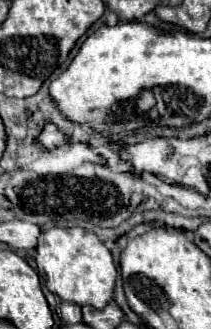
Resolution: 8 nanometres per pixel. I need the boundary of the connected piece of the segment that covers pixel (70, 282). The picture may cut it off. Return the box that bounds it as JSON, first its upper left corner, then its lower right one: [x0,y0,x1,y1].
[37,227,117,309]

